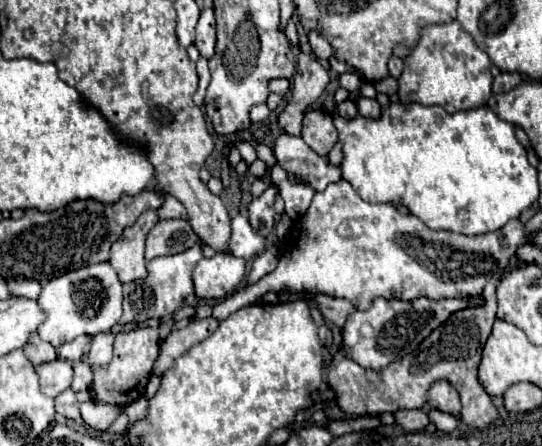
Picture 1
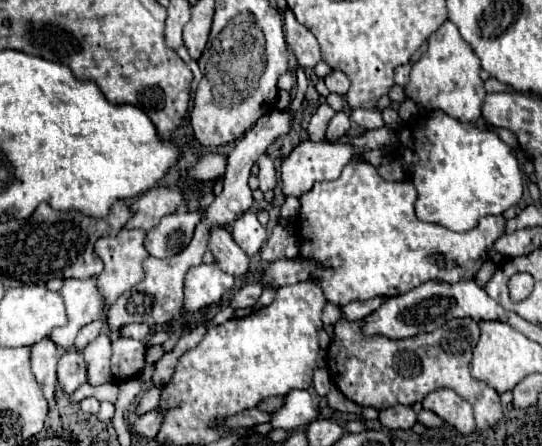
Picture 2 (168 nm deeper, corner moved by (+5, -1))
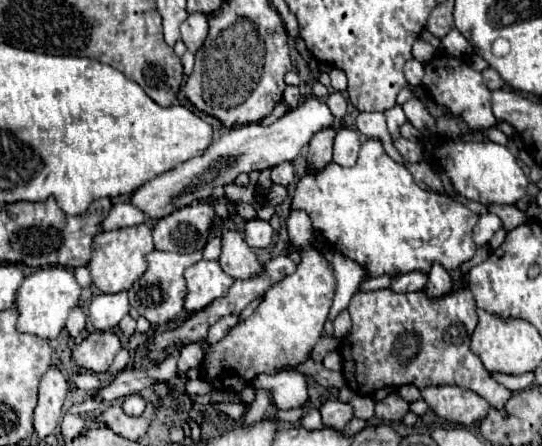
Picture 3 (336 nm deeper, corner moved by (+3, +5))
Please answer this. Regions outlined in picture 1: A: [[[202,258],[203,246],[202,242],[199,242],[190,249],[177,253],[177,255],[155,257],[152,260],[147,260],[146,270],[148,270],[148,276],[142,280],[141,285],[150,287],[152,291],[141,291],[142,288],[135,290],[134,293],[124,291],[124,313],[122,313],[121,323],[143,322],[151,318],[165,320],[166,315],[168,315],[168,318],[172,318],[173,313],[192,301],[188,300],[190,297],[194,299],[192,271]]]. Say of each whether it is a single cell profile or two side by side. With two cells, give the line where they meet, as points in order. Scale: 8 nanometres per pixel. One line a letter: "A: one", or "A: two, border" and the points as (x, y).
A: one

